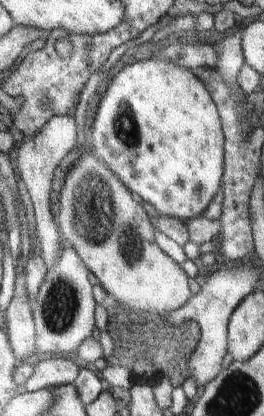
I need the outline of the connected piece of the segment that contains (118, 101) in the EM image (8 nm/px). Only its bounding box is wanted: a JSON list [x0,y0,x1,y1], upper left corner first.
[85,59,224,223]

